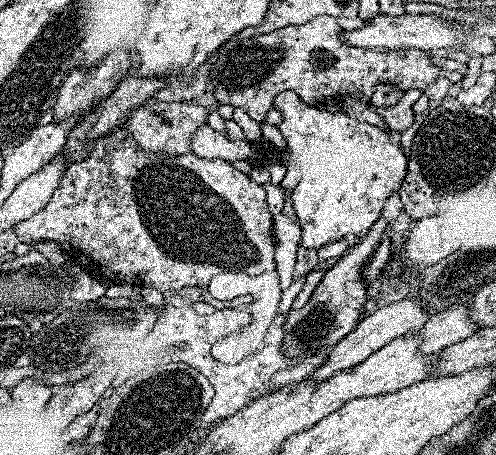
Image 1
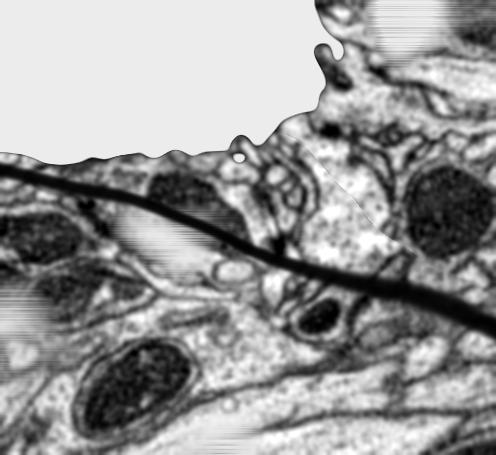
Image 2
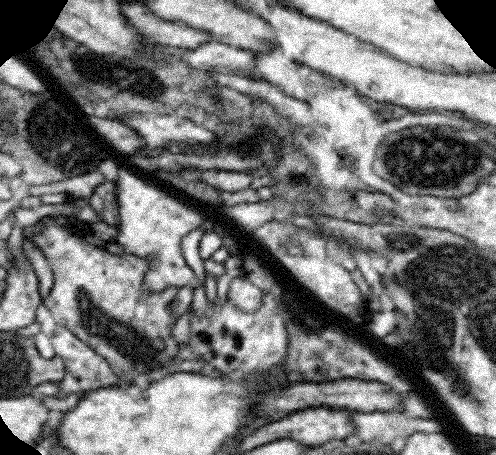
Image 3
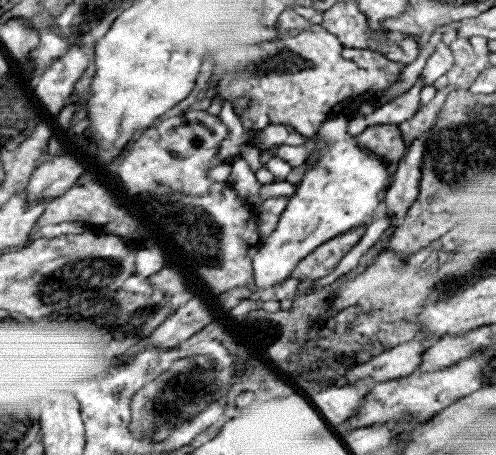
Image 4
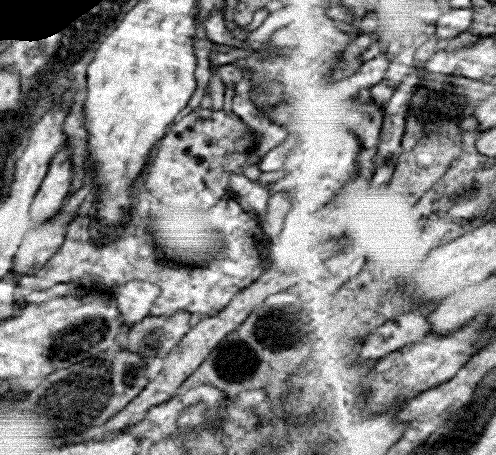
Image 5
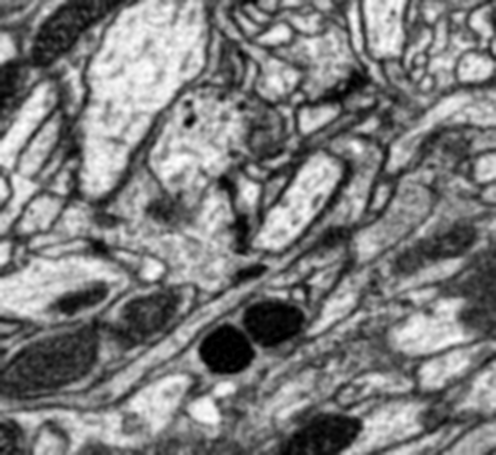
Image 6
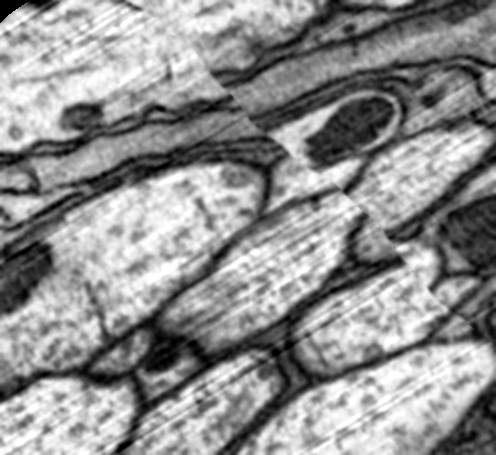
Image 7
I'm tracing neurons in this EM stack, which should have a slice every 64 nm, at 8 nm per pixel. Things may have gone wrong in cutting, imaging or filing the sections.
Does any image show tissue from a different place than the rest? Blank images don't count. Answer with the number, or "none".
7

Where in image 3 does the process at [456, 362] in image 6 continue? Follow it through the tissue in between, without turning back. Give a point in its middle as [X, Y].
[155, 31]

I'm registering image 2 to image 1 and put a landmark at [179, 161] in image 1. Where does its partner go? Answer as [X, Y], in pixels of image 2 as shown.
[199, 169]

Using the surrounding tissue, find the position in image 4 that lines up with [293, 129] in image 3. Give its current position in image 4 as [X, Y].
[306, 361]

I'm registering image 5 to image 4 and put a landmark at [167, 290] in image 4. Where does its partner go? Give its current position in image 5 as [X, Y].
[152, 343]

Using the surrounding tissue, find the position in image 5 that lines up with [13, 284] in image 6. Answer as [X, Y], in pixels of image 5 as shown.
[14, 336]

